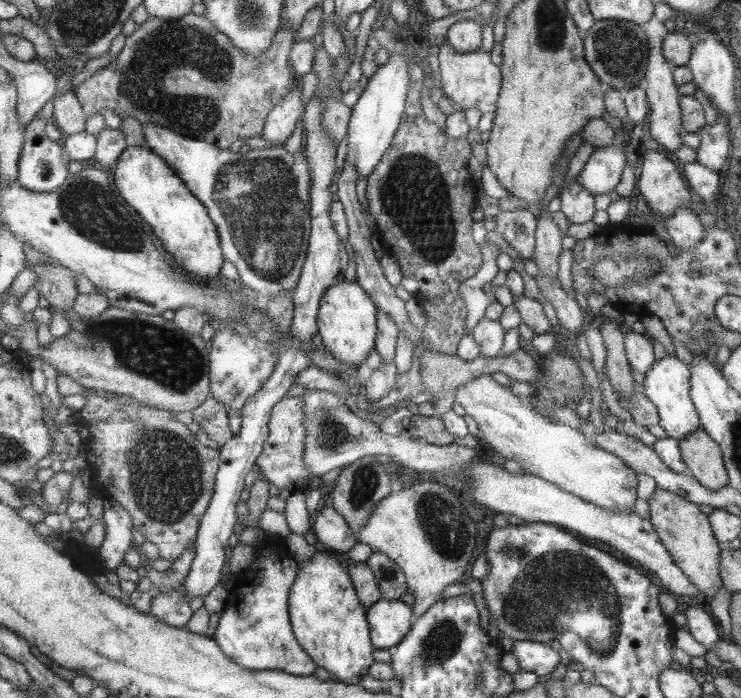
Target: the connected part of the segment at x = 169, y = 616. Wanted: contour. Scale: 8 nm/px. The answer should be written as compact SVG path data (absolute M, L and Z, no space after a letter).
M178 590L158 593L151 600L150 613L160 621L175 627L184 627L193 615L190 602Z

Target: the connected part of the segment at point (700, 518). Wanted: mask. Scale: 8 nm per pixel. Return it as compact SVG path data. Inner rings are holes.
M658 486L647 502L650 521L660 542L668 549L669 555L683 573L699 588L699 592L703 592L712 599L716 590L723 587L723 579L719 571L721 551L718 545L719 539L712 531L711 520L700 511L696 503Z

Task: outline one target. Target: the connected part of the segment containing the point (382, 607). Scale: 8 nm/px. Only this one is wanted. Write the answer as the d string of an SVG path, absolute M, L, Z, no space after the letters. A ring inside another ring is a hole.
M402 600L375 602L368 608L372 646L393 650L411 632L414 624L414 607Z

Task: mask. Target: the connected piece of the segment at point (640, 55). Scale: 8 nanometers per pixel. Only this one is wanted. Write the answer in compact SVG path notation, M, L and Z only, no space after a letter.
M622 19L597 20L584 38L587 62L606 85L622 92L644 83L650 49L644 26Z

